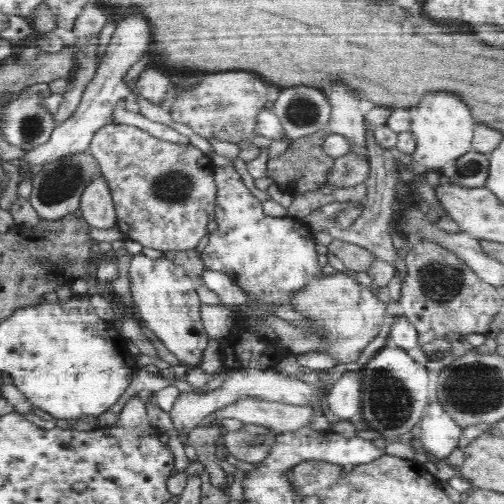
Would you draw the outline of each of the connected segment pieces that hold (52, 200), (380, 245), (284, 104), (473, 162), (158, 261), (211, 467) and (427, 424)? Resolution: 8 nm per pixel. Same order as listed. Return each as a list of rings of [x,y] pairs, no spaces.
[[[78,152],[64,156],[56,162],[44,164],[32,177],[33,187],[29,201],[38,213],[38,216],[44,220],[60,220],[68,214],[79,208],[82,193],[89,185],[89,182],[101,174],[100,165],[97,160],[87,152]]]
[[[370,127],[366,129],[365,133],[365,147],[370,163],[370,174],[368,174],[368,180],[364,183],[367,186],[367,198],[362,214],[351,227],[345,229],[330,228],[328,232],[334,239],[362,246],[362,248],[366,248],[366,250],[376,255],[378,259],[389,262],[395,268],[404,270],[404,262],[402,262],[402,259],[392,246],[392,236],[389,233],[389,224],[392,214],[394,214],[393,205],[395,204],[396,196],[398,196],[398,180],[400,180],[398,171],[396,171],[396,160],[388,149],[384,149],[378,144],[376,137],[374,137],[374,131]]]
[[[294,86],[294,88],[280,88],[278,100],[274,104],[274,113],[279,118],[283,126],[285,137],[280,140],[275,140],[267,148],[270,158],[277,158],[284,154],[291,145],[290,140],[302,138],[302,136],[310,136],[314,132],[327,130],[329,126],[329,118],[331,115],[331,107],[327,100],[328,95],[322,90],[310,88],[310,86]]]
[[[470,150],[454,161],[448,161],[438,170],[441,181],[448,181],[468,188],[486,187],[489,157],[484,153]]]
[[[144,253],[135,254],[131,258],[130,267],[130,289],[134,299],[135,309],[144,325],[150,329],[162,344],[172,354],[178,358],[182,365],[200,366],[202,363],[202,354],[208,345],[208,334],[204,329],[201,320],[201,304],[198,293],[196,293],[197,283],[191,279],[191,275],[184,271],[184,267],[168,260],[166,257],[150,258]]]
[[[217,422],[215,425],[204,425],[203,427],[196,427],[188,435],[188,442],[192,449],[196,451],[199,460],[210,476],[210,483],[216,488],[227,491],[230,482],[228,475],[222,470],[216,455],[213,454],[217,446],[217,442],[224,439],[224,429]]]
[[[438,399],[430,400],[425,411],[420,427],[424,451],[435,462],[447,460],[448,455],[459,447],[463,428],[454,422]]]

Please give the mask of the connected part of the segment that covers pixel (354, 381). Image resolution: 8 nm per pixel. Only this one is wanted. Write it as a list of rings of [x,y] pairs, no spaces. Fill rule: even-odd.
[[[362,371],[346,372],[340,380],[329,386],[324,412],[335,420],[361,414],[361,380]]]

